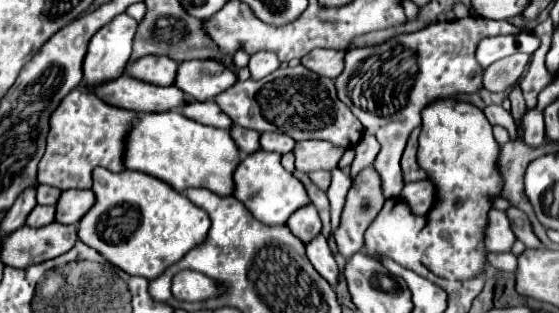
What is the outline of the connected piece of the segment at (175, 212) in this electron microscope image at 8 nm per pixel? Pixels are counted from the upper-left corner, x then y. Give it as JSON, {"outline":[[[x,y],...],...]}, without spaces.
{"outline":[[[97,167],[93,171],[93,191],[97,195],[97,203],[79,221],[79,239],[97,249],[107,261],[129,275],[139,275],[149,281],[159,277],[167,267],[177,263],[191,249],[199,247],[207,239],[207,233],[211,229],[211,221],[203,209],[195,207],[185,195],[175,191],[165,181],[139,171],[125,169],[121,173],[111,173],[103,167]]]}

